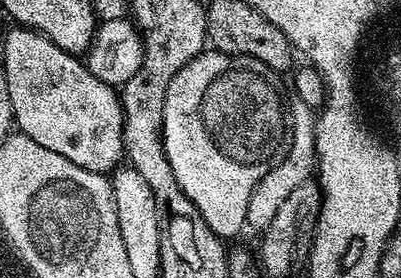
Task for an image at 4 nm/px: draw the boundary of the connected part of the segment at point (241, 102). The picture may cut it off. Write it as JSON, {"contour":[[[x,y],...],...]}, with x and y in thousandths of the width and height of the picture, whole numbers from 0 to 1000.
{"contour":[[[514,176],[501,194],[489,198],[416,306],[416,349],[406,378],[406,435],[401,439],[401,511],[411,522],[416,579],[426,579],[426,622],[436,622],[436,651],[446,651],[451,687],[496,752],[506,795],[541,842],[544,860],[571,867],[579,845],[591,845],[601,817],[613,813],[611,784],[616,781],[616,723],[626,723],[626,694],[636,665],[663,629],[678,601],[688,601],[701,583],[701,568],[716,550],[721,532],[721,493],[726,482],[726,428],[716,410],[716,371],[711,385],[711,327],[701,317],[703,273],[686,248],[676,248],[623,198],[569,198],[564,183],[539,176]]]}

